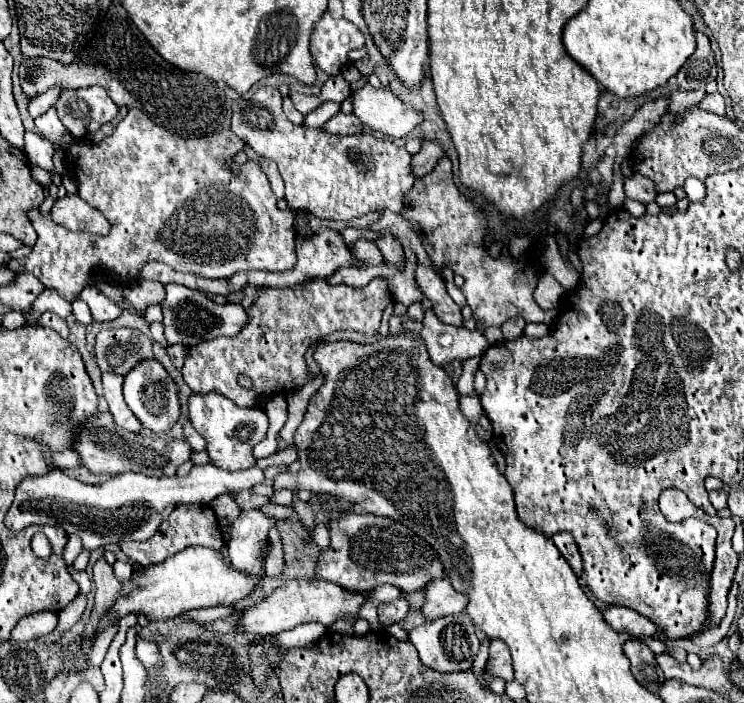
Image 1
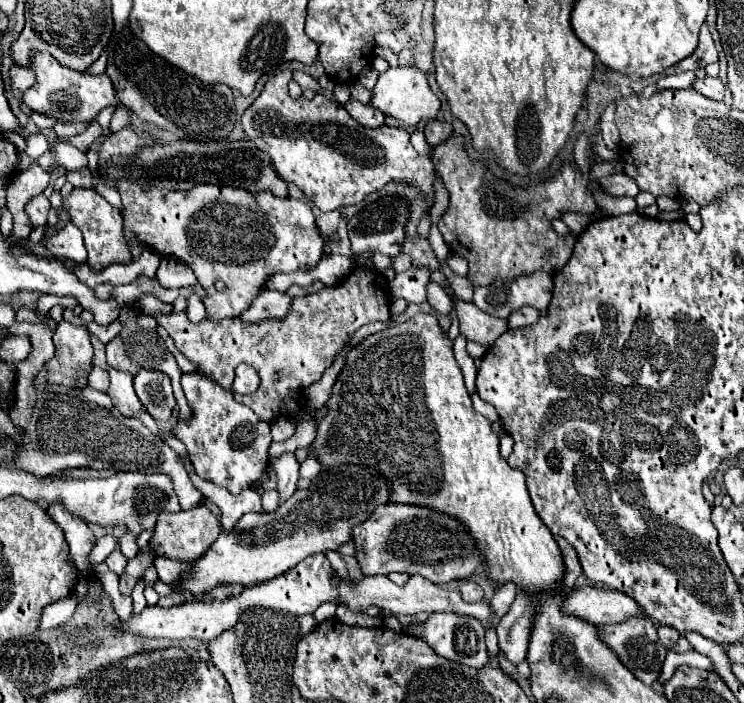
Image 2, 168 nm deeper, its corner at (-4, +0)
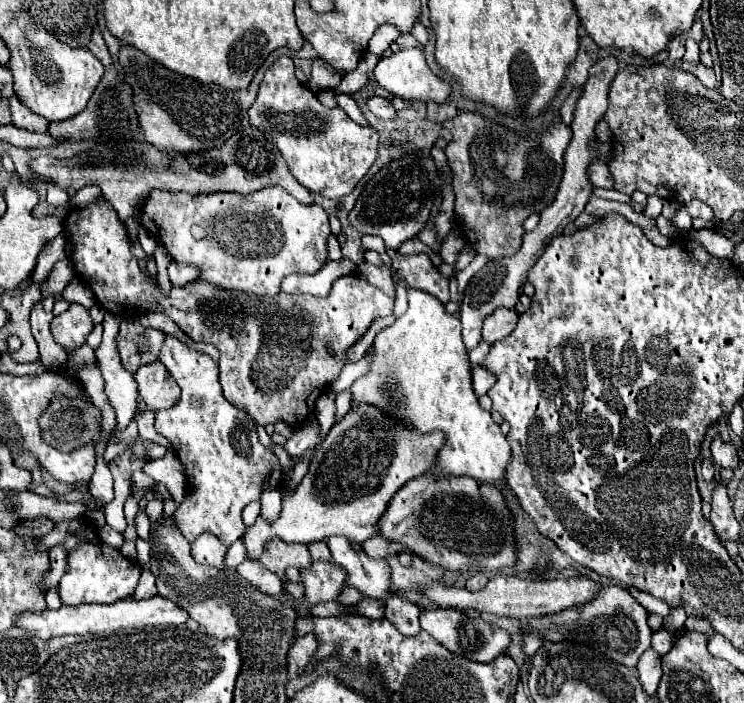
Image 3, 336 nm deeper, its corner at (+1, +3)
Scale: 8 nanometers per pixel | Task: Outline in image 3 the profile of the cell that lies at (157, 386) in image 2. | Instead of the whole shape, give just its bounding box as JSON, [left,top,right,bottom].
[135,362,179,412]

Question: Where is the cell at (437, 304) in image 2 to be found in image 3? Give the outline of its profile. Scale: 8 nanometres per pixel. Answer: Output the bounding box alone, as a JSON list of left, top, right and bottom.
[387,250,449,304]

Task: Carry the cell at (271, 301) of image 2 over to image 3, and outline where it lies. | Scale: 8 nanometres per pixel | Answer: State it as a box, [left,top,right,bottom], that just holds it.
[281,258,355,296]

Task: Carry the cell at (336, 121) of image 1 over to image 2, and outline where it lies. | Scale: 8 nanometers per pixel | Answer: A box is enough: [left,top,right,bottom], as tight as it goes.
[344,99,386,127]

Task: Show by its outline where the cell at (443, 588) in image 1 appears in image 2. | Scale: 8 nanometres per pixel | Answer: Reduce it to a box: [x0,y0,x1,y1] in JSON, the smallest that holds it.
[460,579,484,603]

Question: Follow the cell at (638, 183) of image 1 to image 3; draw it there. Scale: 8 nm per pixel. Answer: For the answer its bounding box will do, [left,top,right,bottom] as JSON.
[589,162,615,190]

